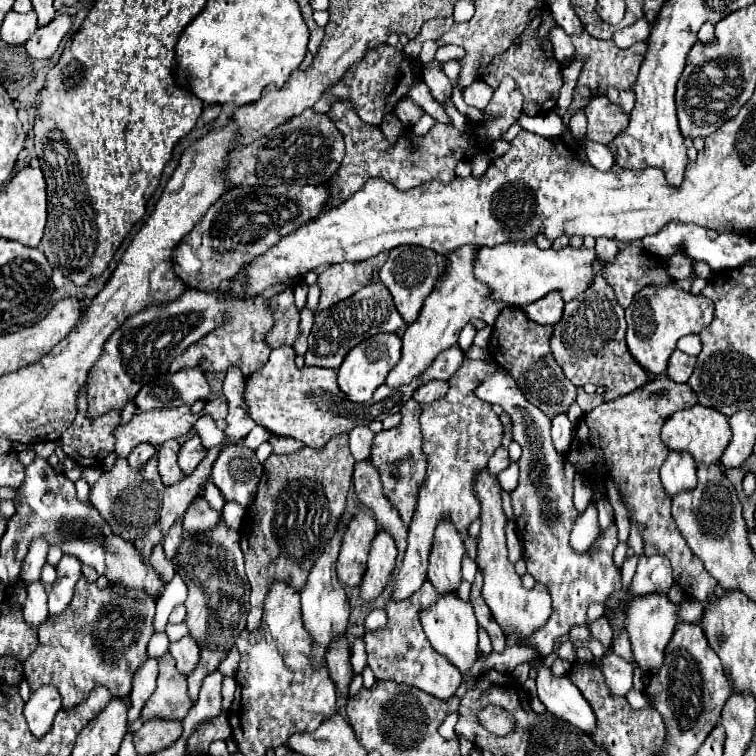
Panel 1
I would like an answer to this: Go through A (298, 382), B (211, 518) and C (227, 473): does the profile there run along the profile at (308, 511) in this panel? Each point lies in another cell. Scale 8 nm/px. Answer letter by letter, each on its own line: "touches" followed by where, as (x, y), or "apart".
A: touches (326, 442)
B: apart
C: touches (257, 486)

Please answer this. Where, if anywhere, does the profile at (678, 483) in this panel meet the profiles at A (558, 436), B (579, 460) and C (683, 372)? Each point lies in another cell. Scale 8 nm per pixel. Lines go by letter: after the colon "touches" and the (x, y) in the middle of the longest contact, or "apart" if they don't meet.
A: apart
B: touches (659, 476)
C: apart

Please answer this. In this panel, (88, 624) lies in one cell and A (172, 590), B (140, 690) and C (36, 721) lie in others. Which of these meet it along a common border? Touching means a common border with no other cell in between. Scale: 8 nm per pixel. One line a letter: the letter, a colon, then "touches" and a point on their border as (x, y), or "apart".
A: touches (154, 615)
B: touches (133, 676)
C: touches (55, 688)

